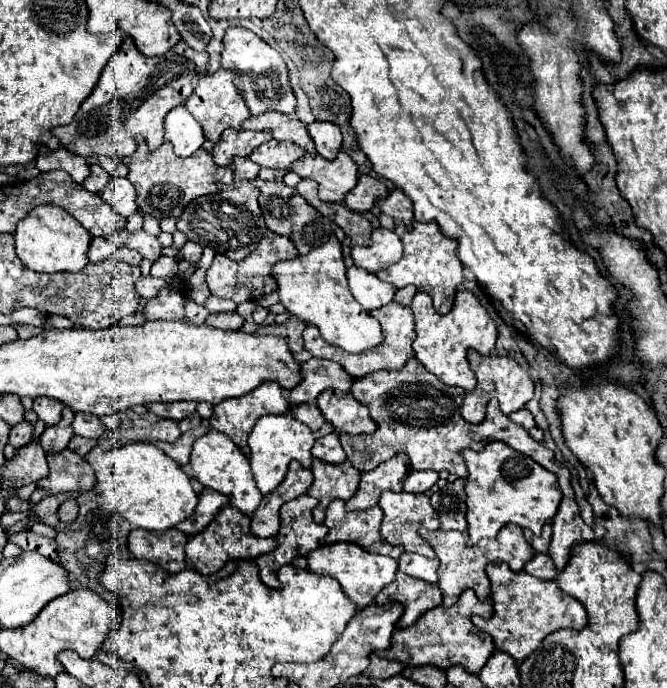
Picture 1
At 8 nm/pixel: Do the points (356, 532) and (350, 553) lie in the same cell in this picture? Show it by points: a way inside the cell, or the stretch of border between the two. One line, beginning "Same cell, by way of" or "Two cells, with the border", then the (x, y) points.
Two cells, with the border (321, 545), (335, 544), (336, 542), (343, 541), (351, 542), (372, 554), (386, 555), (387, 557), (397, 559)

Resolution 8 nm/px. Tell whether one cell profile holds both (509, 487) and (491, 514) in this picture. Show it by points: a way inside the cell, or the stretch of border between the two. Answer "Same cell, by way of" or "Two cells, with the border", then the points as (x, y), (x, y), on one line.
Same cell, by way of (490, 510)

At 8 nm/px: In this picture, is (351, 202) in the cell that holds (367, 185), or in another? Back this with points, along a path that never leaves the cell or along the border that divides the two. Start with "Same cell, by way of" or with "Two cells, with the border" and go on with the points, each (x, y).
Same cell, by way of (359, 193), (354, 200)

